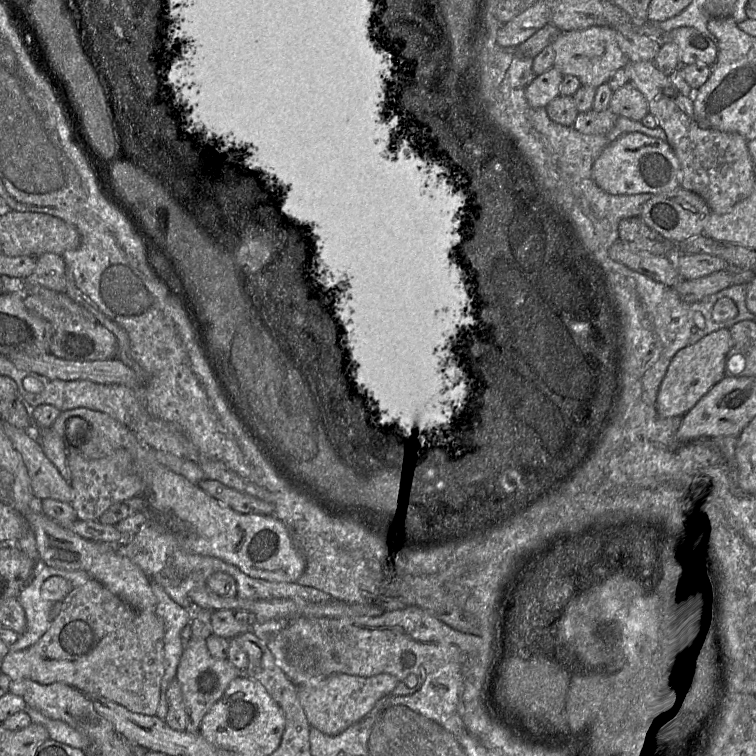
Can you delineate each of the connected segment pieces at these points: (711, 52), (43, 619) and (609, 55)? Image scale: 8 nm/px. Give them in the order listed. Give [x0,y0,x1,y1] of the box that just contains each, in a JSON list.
[[663,27,717,66],[9,564,91,652],[553,26,628,88]]

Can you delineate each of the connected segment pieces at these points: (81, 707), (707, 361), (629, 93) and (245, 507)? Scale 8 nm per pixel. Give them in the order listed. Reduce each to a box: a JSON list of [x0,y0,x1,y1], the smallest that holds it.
[[9,679,128,755],[656,329,731,418],[609,81,649,121],[197,480,272,515]]

